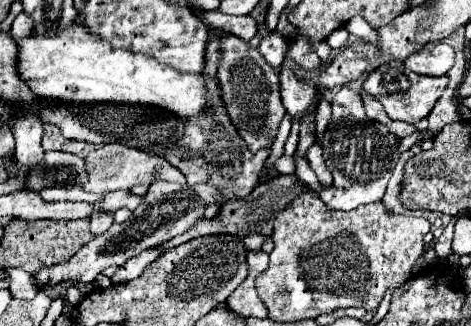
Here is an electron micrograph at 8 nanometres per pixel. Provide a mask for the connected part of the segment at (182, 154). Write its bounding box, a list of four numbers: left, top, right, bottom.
[38,29,271,201]

